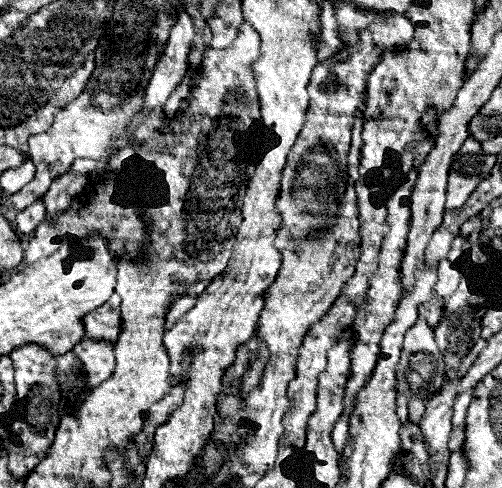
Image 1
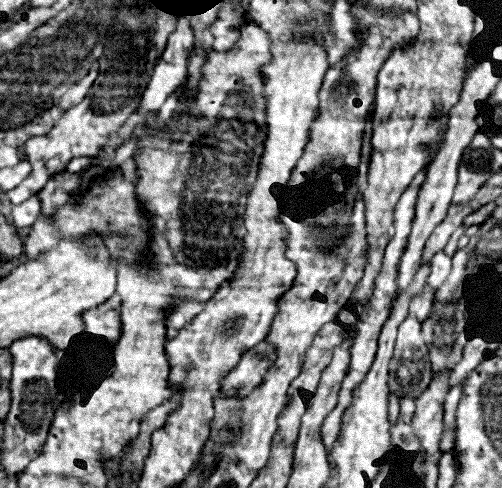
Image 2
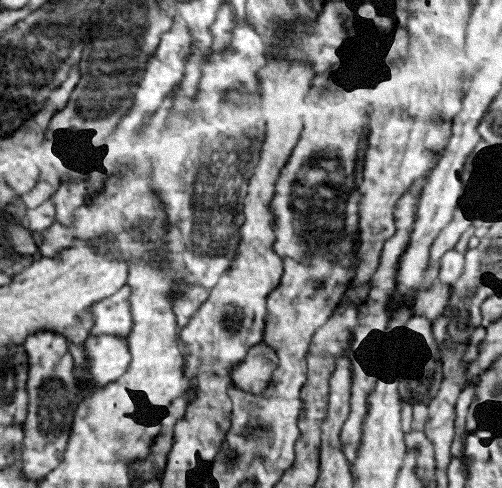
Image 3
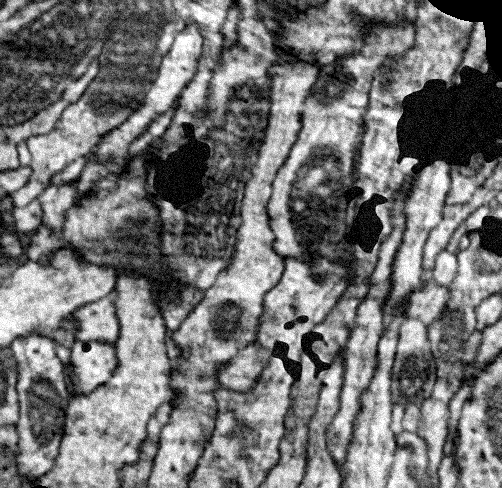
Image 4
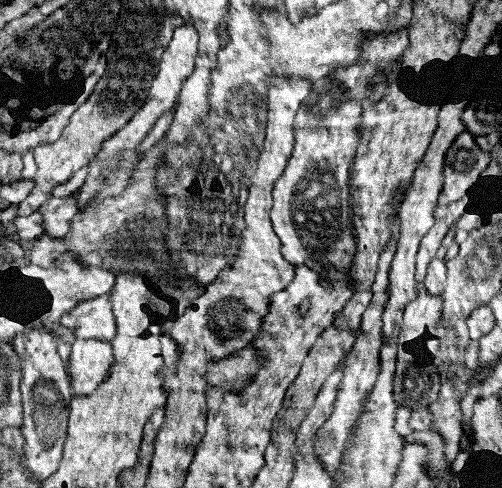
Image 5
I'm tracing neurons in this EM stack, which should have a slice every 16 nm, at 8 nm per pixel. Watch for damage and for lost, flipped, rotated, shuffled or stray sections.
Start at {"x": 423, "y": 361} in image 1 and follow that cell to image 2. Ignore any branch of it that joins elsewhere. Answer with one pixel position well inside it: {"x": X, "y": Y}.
{"x": 410, "y": 369}

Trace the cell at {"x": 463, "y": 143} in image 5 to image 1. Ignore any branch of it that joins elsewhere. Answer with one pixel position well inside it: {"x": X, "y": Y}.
{"x": 470, "y": 167}

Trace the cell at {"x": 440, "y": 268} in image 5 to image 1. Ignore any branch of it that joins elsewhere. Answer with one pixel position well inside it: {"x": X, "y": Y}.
{"x": 449, "y": 277}

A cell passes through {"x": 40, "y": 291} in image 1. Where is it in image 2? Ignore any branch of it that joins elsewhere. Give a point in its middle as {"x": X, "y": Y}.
{"x": 45, "y": 299}

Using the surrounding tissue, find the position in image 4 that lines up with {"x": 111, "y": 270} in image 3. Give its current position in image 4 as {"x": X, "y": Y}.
{"x": 99, "y": 274}

